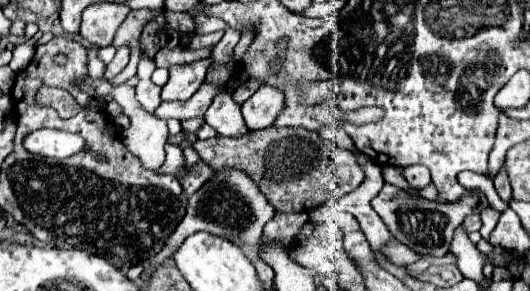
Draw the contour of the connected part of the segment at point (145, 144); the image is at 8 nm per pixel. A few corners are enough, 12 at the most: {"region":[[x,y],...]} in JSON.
{"region":[[135,79],[113,99],[131,119],[123,145],[149,171],[165,161],[167,123],[135,99]]}

